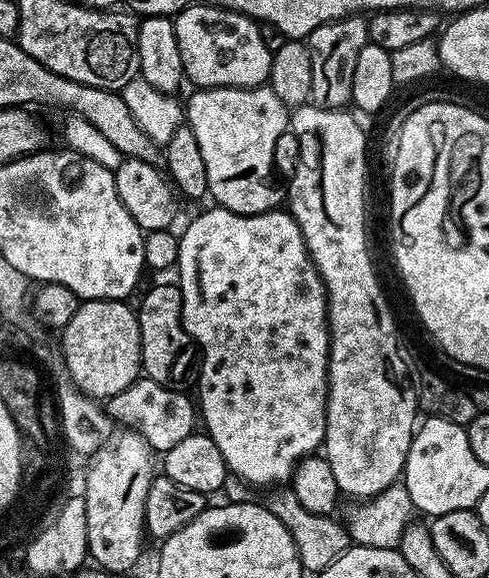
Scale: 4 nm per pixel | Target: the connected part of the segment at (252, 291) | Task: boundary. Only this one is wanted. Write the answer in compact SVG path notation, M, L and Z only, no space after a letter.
M220 205L201 211L179 235L179 257L175 268L175 282L181 288L181 324L199 348L199 370L195 384L199 419L204 430L219 445L228 474L237 475L250 488L272 489L292 480L297 464L310 458L313 451L325 442L325 403L329 399L329 303L325 300L325 286L320 273L309 256L303 233L293 216L285 209L264 211L258 215L240 215Z

